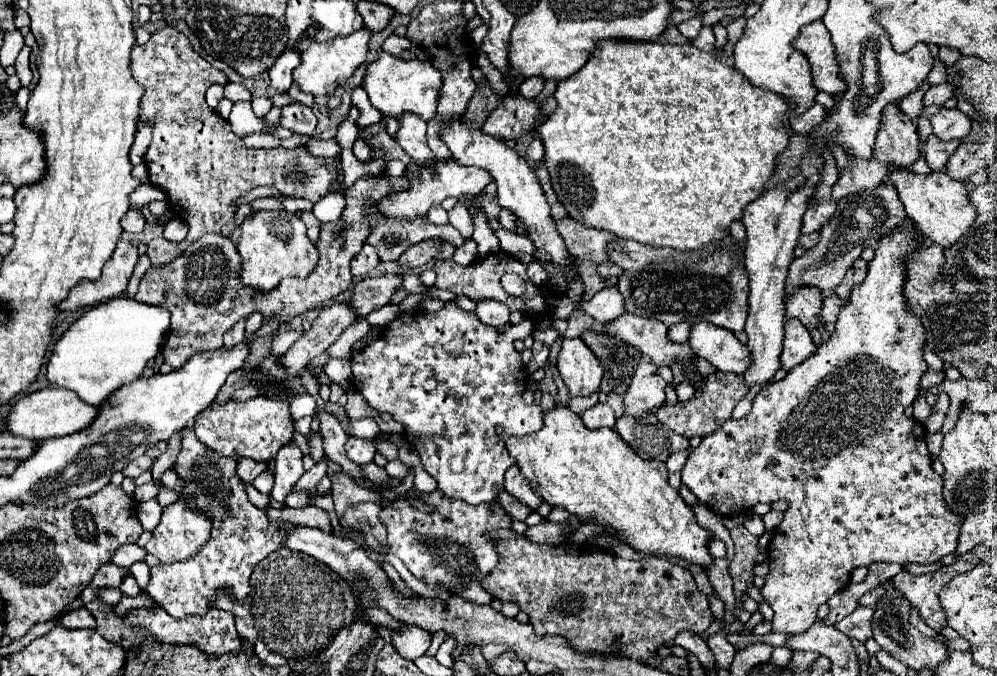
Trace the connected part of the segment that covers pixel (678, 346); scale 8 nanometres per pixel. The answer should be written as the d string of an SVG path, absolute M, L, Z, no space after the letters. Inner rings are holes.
M623 313L621 317L617 317L617 319L613 319L613 321L609 321L609 323L605 325L603 335L609 335L609 337L613 335L615 339L619 339L619 341L623 341L623 343L627 343L627 345L637 347L643 355L647 355L647 357L649 357L655 365L659 365L659 367L661 367L661 365L671 367L673 363L679 363L681 369L683 369L683 373L685 373L685 377L691 381L691 387L693 387L695 391L701 391L701 389L703 389L705 377L697 373L697 367L695 367L697 355L695 355L695 351L691 351L691 345L689 345L687 341L685 341L685 343L671 342L669 337L667 337L667 325L663 325L661 321L637 317L637 315L633 315L633 313Z

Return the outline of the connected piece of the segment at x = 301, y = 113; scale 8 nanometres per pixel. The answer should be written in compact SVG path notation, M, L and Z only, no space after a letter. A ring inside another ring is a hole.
M293 103L293 105L287 105L281 109L281 125L293 133L313 135L315 125L317 125L317 117L313 115L311 107L301 105L301 103Z

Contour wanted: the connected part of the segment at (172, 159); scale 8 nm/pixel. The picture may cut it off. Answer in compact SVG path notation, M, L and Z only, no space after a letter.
M173 27L159 29L151 35L151 39L141 45L133 47L131 53L131 69L137 83L145 87L143 105L141 105L141 119L151 125L153 129L153 141L145 153L145 165L149 171L149 179L155 187L161 187L167 191L167 205L189 225L187 239L183 243L167 241L163 236L154 238L148 244L147 255L151 259L153 267L161 267L171 263L183 249L187 249L189 243L197 241L205 233L223 233L225 237L235 239L239 233L239 227L235 223L237 205L235 201L259 185L269 185L279 189L281 193L289 197L305 197L313 203L317 203L323 195L327 195L331 183L335 181L335 159L317 159L307 153L305 147L299 149L249 149L243 139L239 139L233 131L229 121L219 117L217 111L209 109L205 103L205 91L213 83L227 83L227 75L219 69L215 69L211 63L207 63L203 57L199 57L189 39L179 33Z

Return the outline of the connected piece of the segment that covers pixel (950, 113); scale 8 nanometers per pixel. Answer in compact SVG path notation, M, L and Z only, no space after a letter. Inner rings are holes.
M941 109L937 115L931 117L933 133L941 141L953 141L963 139L971 131L971 119L967 113L961 113L959 109Z

